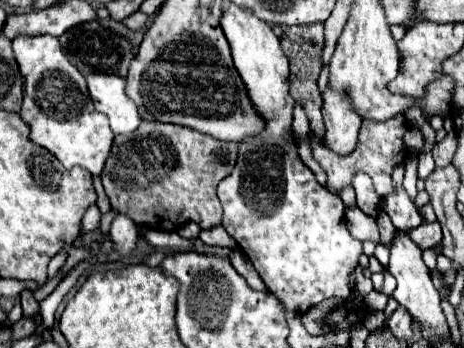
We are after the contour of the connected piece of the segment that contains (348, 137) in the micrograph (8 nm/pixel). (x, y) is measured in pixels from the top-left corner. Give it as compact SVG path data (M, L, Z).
M331 88L323 94L323 120L325 120L325 146L339 156L347 156L357 146L361 118L351 110L351 102L343 92Z

